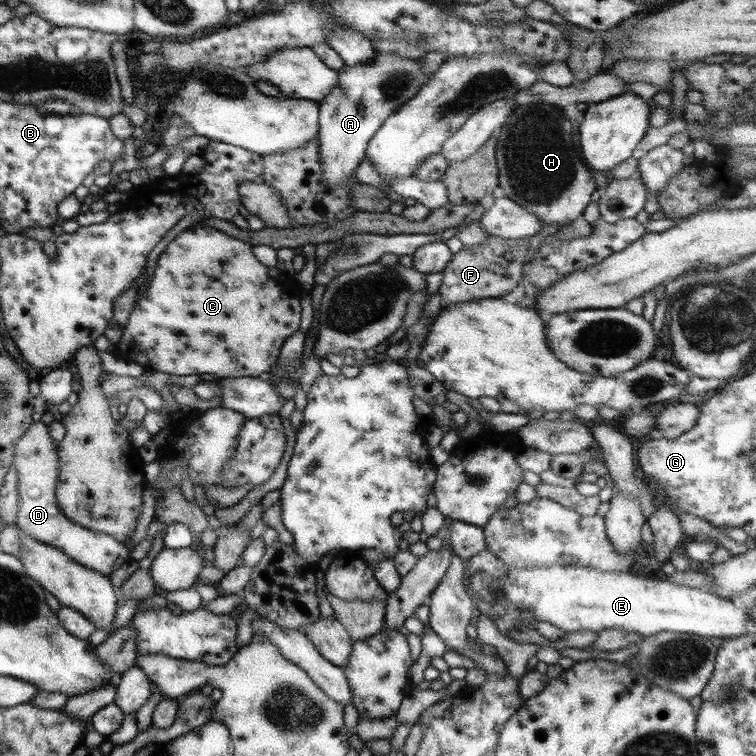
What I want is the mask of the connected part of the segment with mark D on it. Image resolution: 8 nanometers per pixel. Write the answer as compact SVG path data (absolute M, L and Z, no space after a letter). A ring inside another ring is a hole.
M42 421L33 422L16 443L13 466L18 473L19 502L15 524L27 536L64 552L82 567L110 576L130 563L131 552L116 538L73 523L62 513L56 500L56 484L60 474L60 457L56 448L48 425Z

